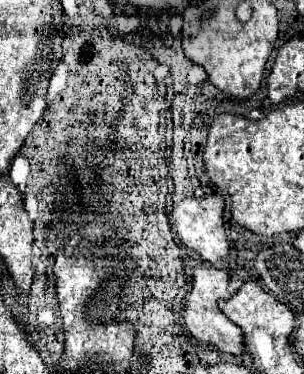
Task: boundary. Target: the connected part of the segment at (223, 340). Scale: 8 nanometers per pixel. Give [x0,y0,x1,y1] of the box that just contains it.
[185,265,245,355]

